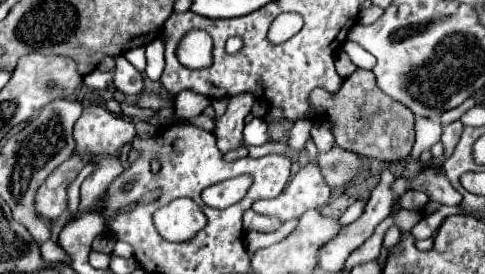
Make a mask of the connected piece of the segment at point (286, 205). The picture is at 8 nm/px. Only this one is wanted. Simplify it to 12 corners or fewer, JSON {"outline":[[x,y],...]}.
{"outline":[[315,167],[299,169],[253,209],[283,223],[323,207],[331,189]]}

